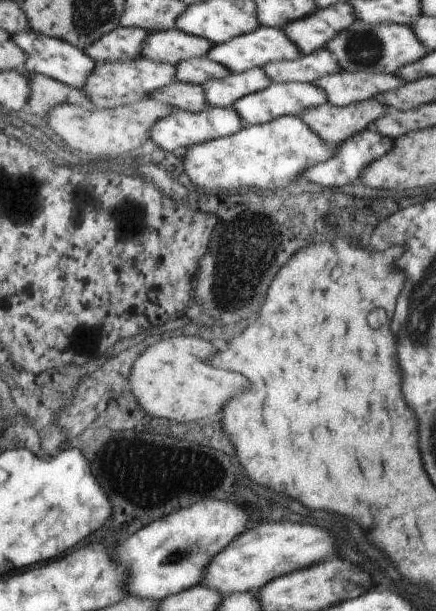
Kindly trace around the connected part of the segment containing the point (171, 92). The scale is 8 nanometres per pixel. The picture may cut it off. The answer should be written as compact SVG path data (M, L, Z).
M177 79L175 83L163 87L162 90L154 91L150 97L175 110L185 110L191 113L199 113L208 105L206 92L203 91L202 85L183 83Z

